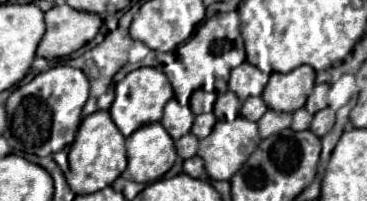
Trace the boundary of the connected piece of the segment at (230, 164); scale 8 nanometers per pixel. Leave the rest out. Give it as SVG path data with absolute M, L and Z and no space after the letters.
M239 115L231 123L229 121L217 121L217 125L213 127L213 133L209 137L201 139L199 157L203 157L205 171L211 179L229 181L241 169L241 165L249 159L249 155L257 149L259 143L261 143L261 137L259 137L259 131L257 131L257 123L245 121L245 117Z

